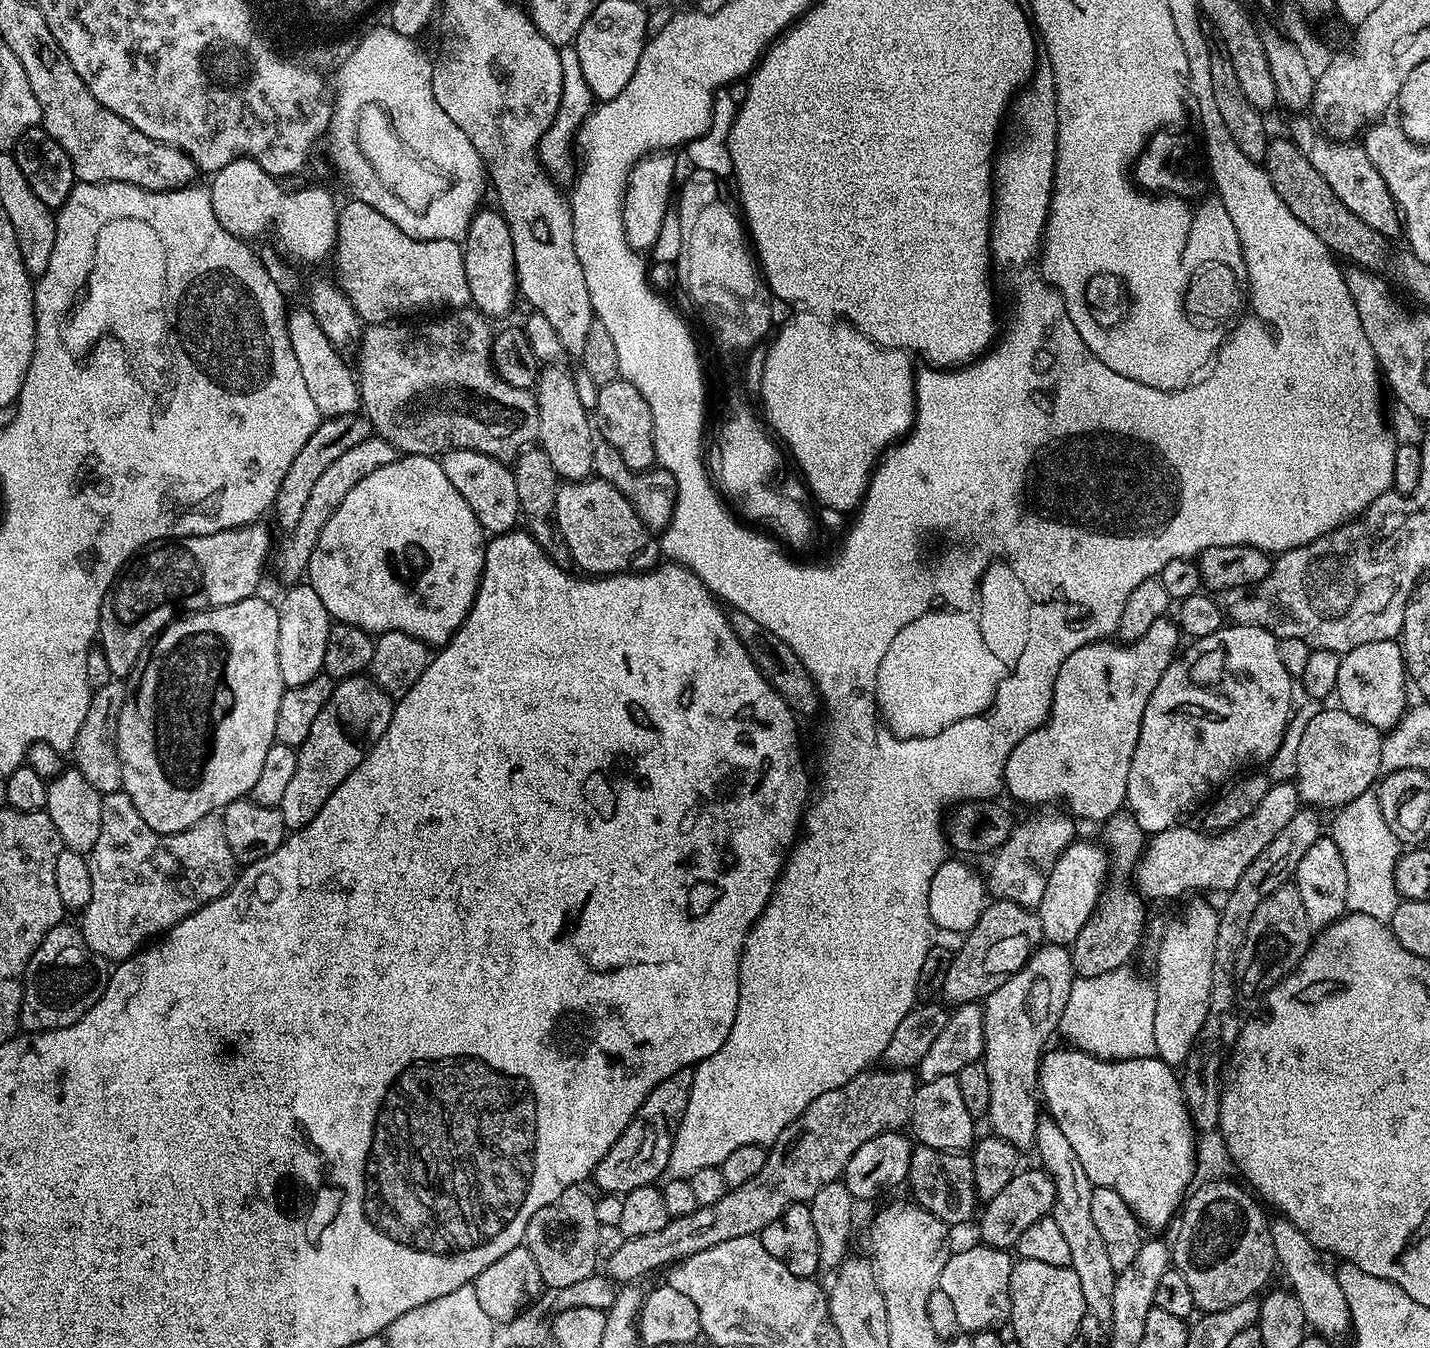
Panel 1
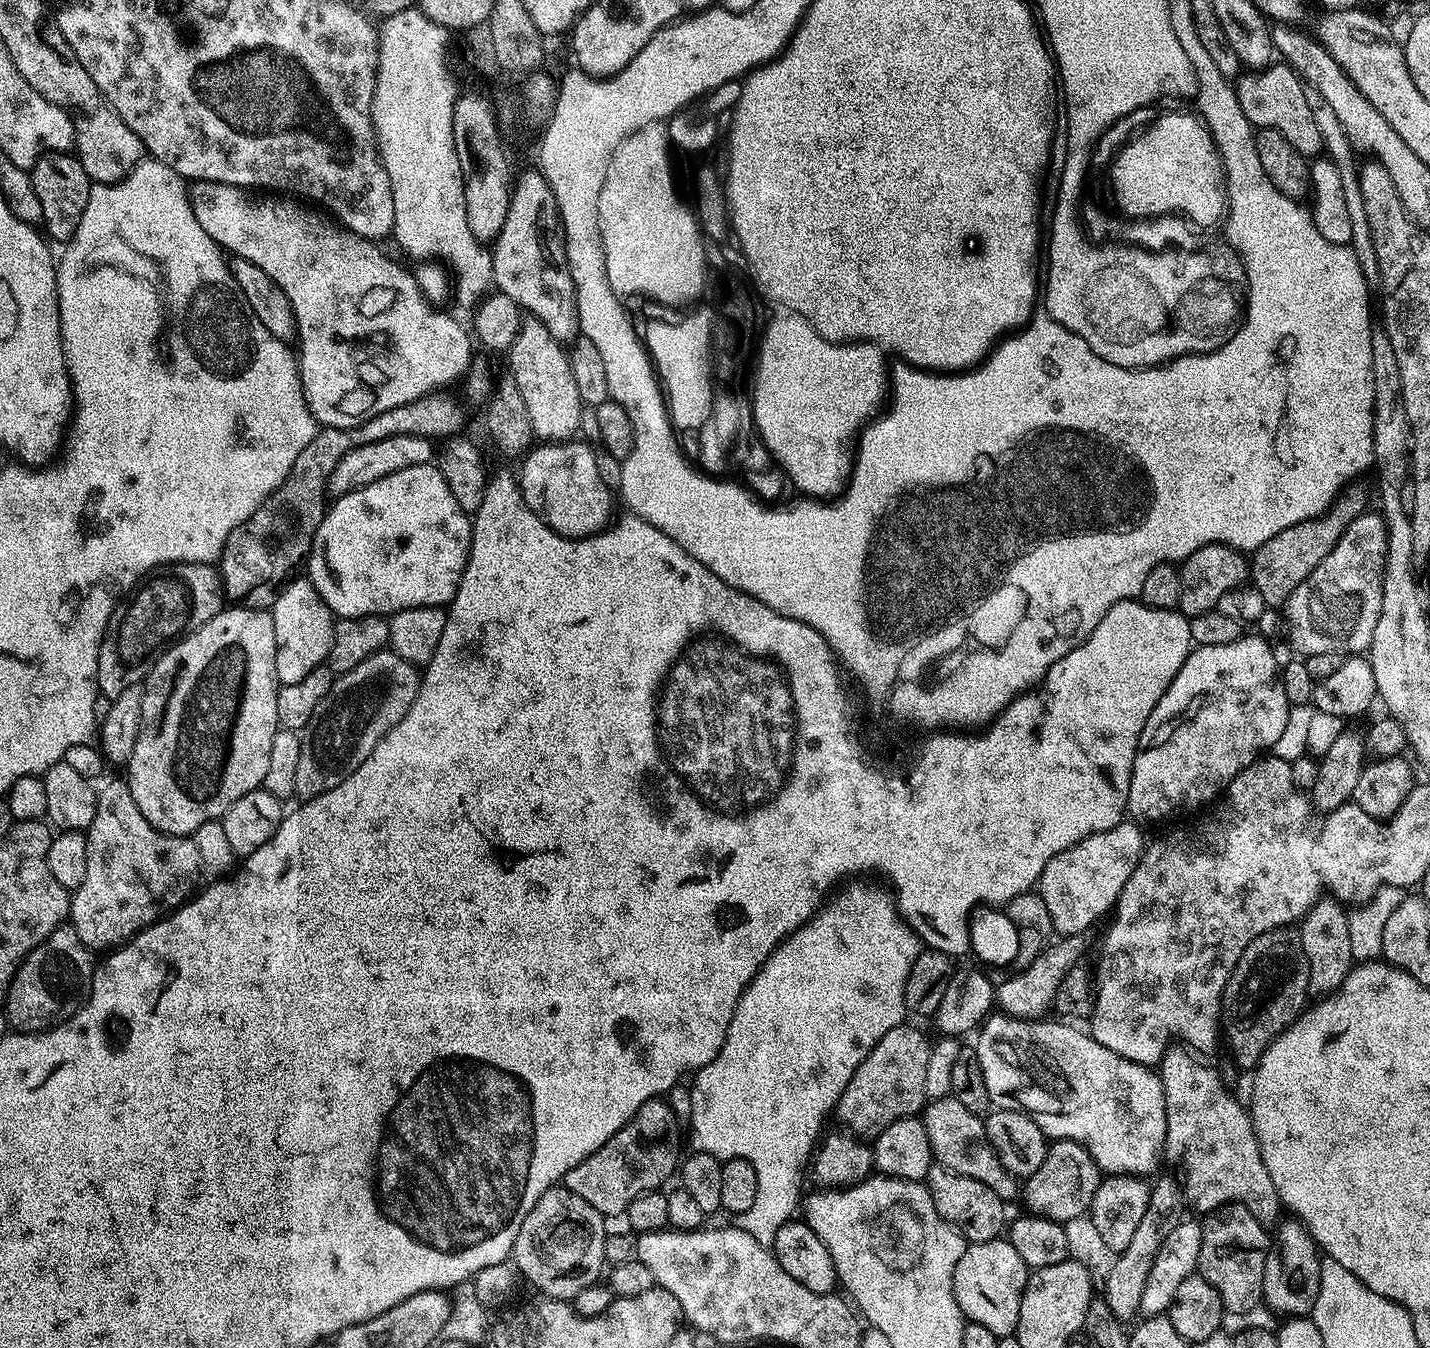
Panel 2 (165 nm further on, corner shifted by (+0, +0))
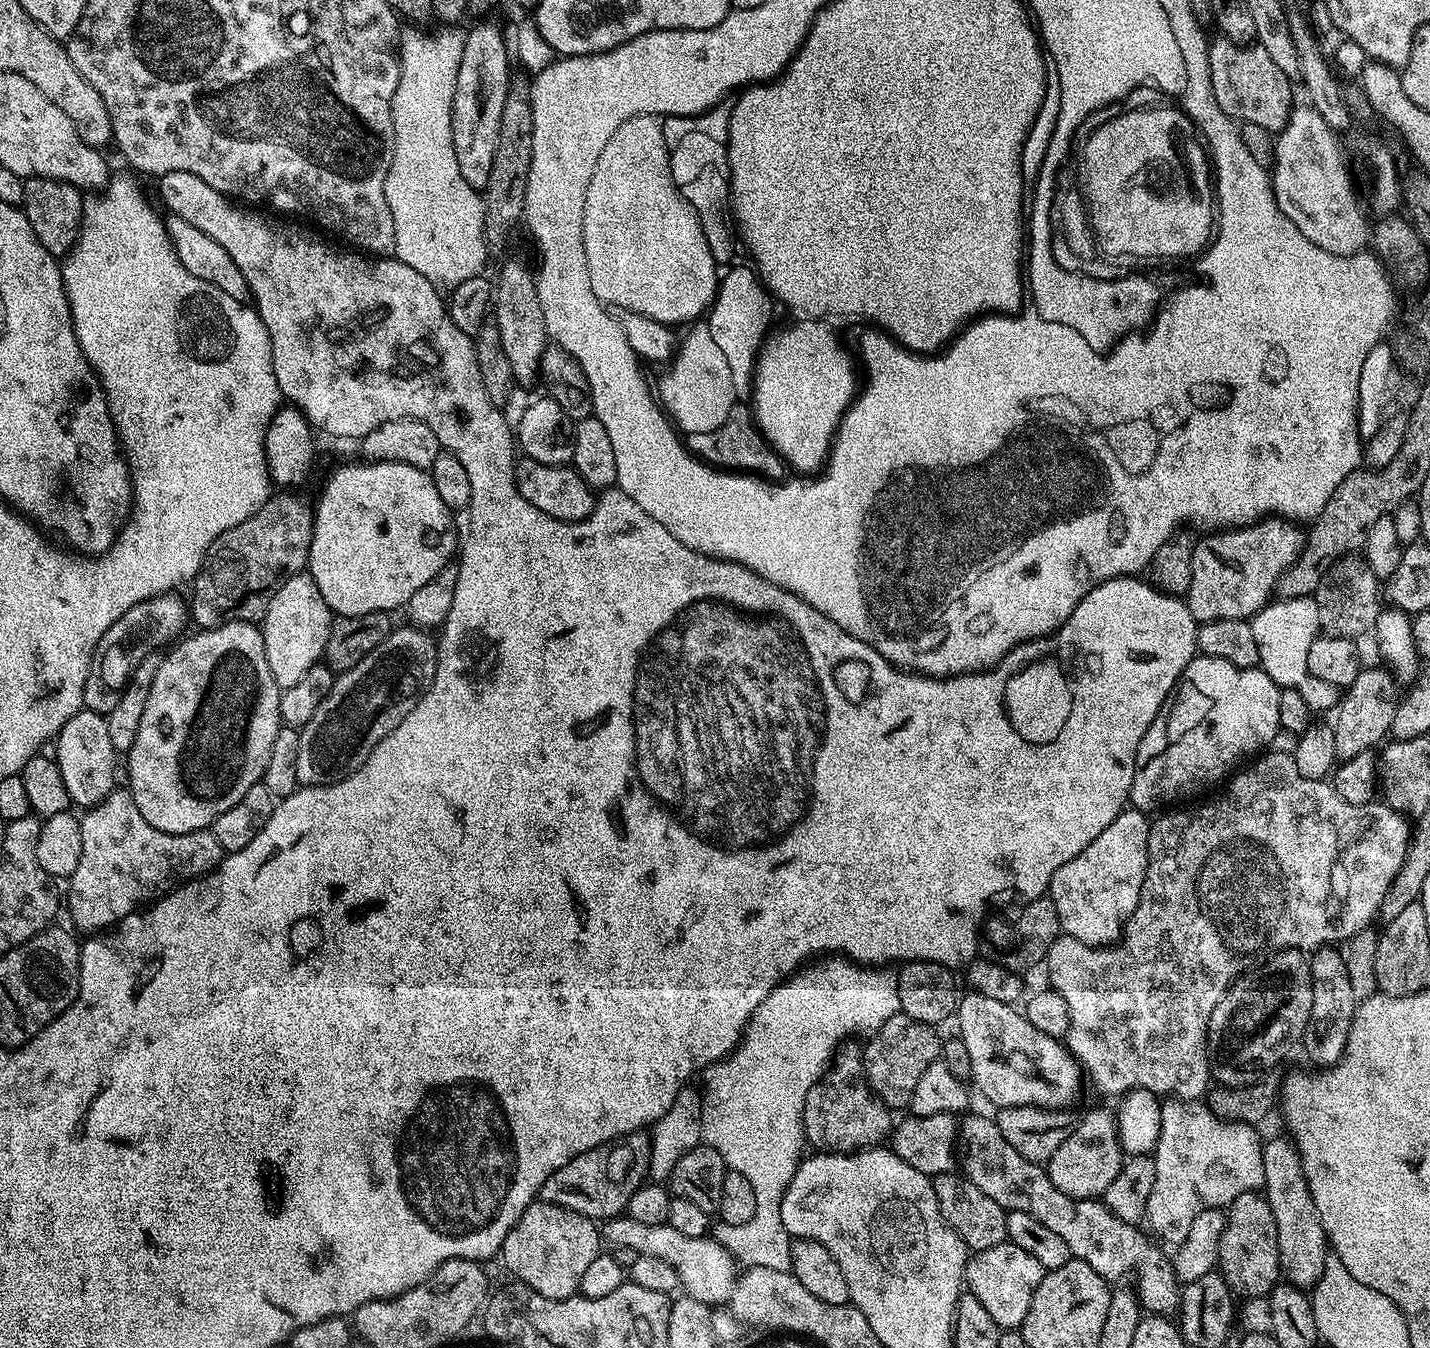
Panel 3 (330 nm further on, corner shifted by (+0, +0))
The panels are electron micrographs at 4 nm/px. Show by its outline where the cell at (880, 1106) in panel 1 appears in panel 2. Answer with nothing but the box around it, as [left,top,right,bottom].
[834,1023,930,1138]

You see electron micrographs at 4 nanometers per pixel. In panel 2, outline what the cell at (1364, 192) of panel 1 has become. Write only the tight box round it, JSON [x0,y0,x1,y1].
[1234,62,1322,158]

